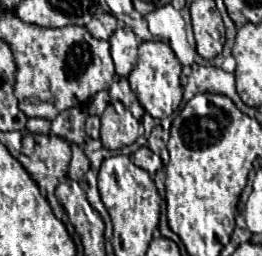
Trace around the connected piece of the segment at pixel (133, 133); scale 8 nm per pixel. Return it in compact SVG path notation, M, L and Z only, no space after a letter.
M114 101L106 107L106 111L100 117L102 121L102 145L110 151L118 151L126 145L132 145L140 137L140 121L134 119L134 115L120 103Z

